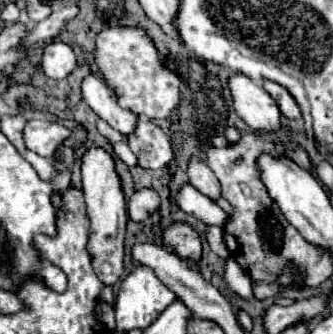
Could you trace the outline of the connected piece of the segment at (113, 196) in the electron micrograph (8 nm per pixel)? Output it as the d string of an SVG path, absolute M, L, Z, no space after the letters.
M90 148L82 158L82 186L84 186L84 202L86 214L90 220L90 238L88 238L88 254L92 258L92 266L96 276L106 286L114 286L124 270L124 234L126 234L126 202L120 188L120 178L114 170L112 154L102 148Z

